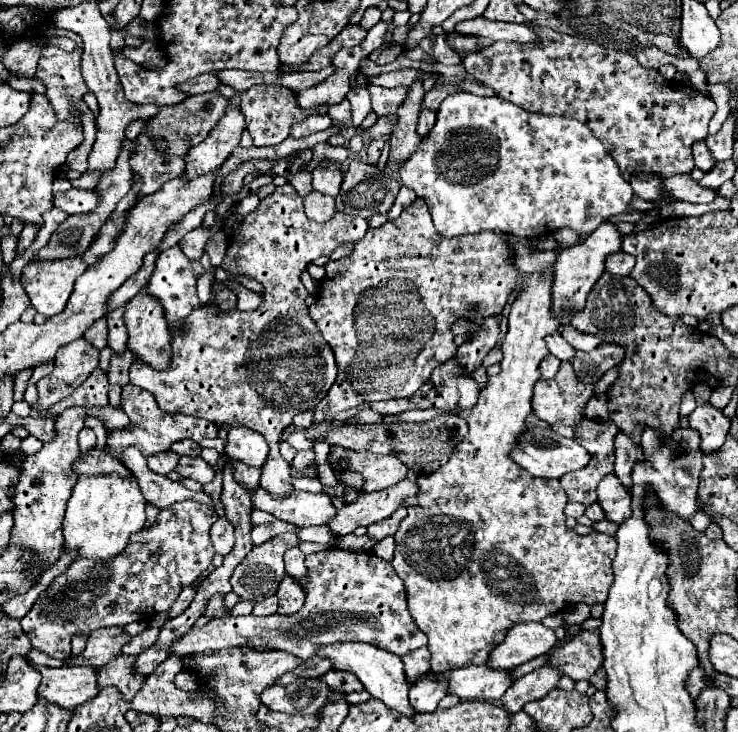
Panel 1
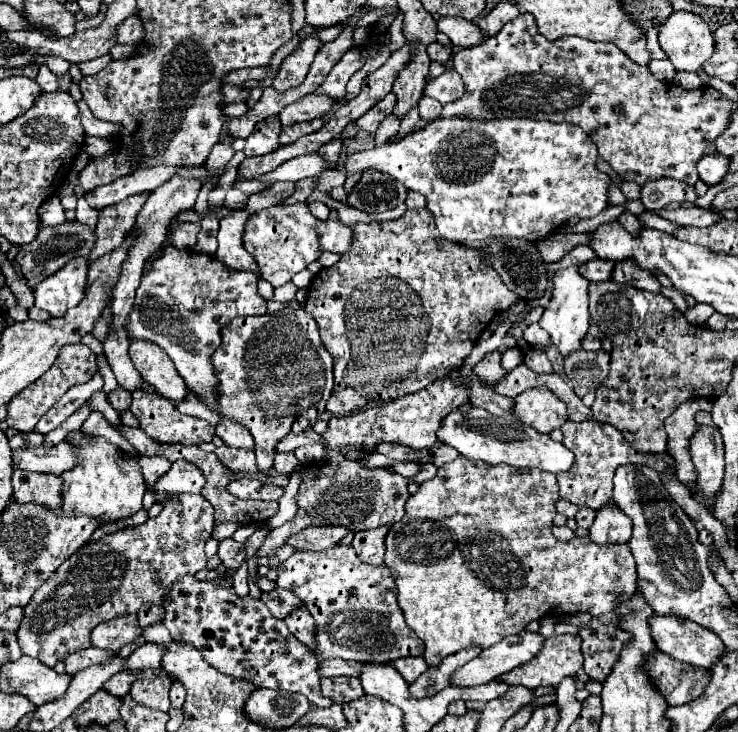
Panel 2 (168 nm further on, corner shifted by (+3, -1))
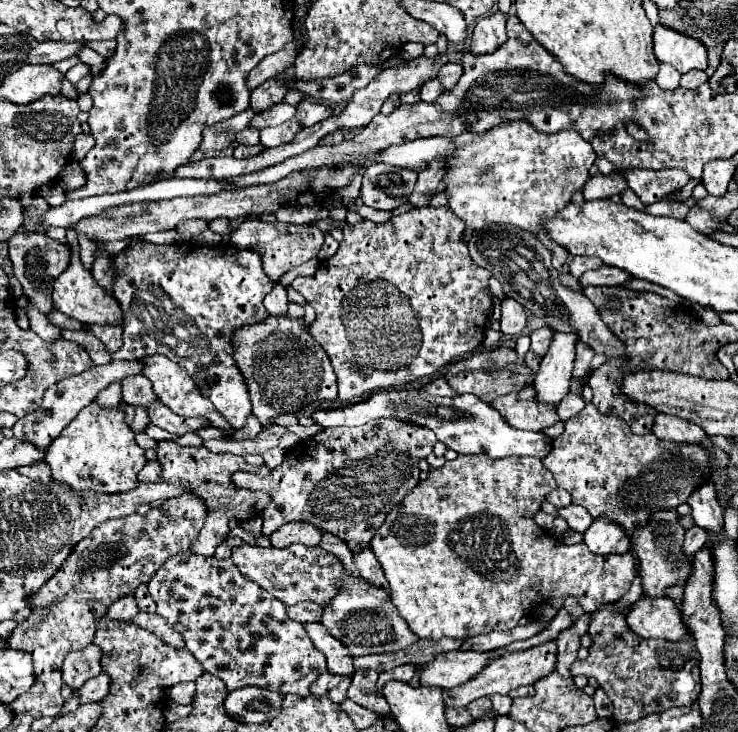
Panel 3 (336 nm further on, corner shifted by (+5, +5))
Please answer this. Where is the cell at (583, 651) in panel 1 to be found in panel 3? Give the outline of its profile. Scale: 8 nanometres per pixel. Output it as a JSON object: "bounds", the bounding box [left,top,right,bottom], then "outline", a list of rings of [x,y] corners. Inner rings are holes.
{"bounds":[443,642,557,708],"outline":[[[545,642],[541,646],[523,650],[523,652],[505,652],[493,660],[489,660],[485,664],[485,668],[471,678],[469,682],[455,686],[451,690],[443,690],[443,702],[445,708],[465,708],[469,702],[483,698],[483,696],[491,696],[491,694],[509,694],[511,690],[525,686],[525,684],[535,684],[539,678],[551,674],[551,670],[555,670],[555,662],[557,662],[557,654],[555,654],[555,642]]]}

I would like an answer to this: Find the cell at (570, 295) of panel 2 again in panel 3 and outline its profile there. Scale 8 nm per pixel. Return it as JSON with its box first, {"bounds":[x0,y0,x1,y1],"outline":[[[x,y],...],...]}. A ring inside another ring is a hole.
{"bounds":[533,332,575,406],"outline":[[[555,332],[551,348],[543,356],[537,376],[533,378],[533,388],[537,400],[543,404],[557,406],[567,394],[573,378],[573,358],[575,358],[575,334]]]}

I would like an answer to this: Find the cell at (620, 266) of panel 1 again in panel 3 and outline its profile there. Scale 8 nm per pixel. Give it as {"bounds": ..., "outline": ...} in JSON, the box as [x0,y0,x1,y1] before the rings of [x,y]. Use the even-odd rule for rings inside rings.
{"bounds":[569,256,603,278],"outline":[[[575,256],[575,258],[571,260],[571,266],[569,266],[569,270],[571,270],[571,274],[573,274],[575,278],[581,278],[581,274],[583,274],[583,272],[587,272],[587,270],[595,270],[595,268],[601,268],[601,266],[603,266],[601,258]]]}

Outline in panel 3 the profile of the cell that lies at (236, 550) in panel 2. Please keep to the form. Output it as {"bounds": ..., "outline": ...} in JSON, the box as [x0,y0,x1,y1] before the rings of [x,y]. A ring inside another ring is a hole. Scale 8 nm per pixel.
{"bounds":[233,544,343,608],"outline":[[[243,544],[233,550],[233,562],[243,576],[257,582],[263,590],[267,590],[287,606],[309,600],[325,608],[343,588],[343,564],[335,554],[319,546],[291,544],[287,548],[259,548]]]}

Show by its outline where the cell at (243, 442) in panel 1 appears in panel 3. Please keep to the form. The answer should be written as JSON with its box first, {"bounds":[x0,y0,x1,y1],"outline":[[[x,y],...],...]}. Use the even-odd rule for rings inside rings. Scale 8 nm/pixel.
{"bounds":[113,242,275,430],"outline":[[[133,242],[129,248],[113,256],[113,272],[113,294],[119,298],[123,314],[127,314],[123,346],[113,354],[113,360],[135,360],[153,354],[167,356],[195,378],[201,394],[211,398],[227,422],[239,430],[247,420],[247,414],[251,414],[251,398],[245,378],[233,358],[233,334],[237,328],[263,322],[269,316],[263,306],[263,298],[275,288],[275,282],[271,282],[263,272],[259,252],[239,248],[231,242],[217,248],[201,246],[197,242],[169,246]]]}

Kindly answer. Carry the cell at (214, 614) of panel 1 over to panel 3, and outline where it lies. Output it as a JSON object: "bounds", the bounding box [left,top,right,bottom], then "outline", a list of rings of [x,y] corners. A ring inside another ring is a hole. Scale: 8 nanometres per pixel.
{"bounds":[149,552,327,694],"outline":[[[181,552],[171,556],[149,582],[149,594],[157,604],[157,612],[175,628],[185,648],[201,662],[205,672],[221,678],[227,690],[243,686],[267,688],[281,694],[311,694],[309,684],[327,670],[325,656],[313,646],[305,628],[287,616],[287,606],[277,598],[271,598],[259,584],[247,580],[233,560],[217,560],[215,556],[199,556],[193,552]]]}

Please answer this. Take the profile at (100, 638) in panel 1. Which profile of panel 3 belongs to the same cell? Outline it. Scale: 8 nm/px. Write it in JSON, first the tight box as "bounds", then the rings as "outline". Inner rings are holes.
{"bounds":[107,594,139,622],"outline":[[[127,594],[123,598],[119,598],[119,602],[111,604],[109,610],[107,610],[107,618],[111,620],[121,620],[121,622],[131,622],[135,618],[135,614],[139,612],[137,608],[137,602],[135,602],[135,596],[133,594]]]}

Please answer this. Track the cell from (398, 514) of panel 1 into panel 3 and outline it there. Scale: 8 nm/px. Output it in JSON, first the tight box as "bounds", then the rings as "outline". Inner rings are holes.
{"bounds":[353,548,389,592],"outline":[[[371,548],[359,550],[359,554],[355,554],[353,560],[355,560],[355,566],[357,566],[361,578],[365,578],[371,586],[379,586],[385,592],[389,592],[389,586],[383,578],[383,570],[381,570],[379,562],[375,562],[375,554],[371,554]]]}

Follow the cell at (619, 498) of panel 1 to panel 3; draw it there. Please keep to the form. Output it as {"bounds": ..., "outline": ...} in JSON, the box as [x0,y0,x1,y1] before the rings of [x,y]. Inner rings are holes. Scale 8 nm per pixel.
{"bounds":[583,518,629,556],"outline":[[[605,518],[593,520],[589,530],[585,532],[583,542],[587,548],[597,556],[609,556],[609,554],[625,554],[629,552],[629,540],[627,536],[615,526],[613,522],[607,522]]]}

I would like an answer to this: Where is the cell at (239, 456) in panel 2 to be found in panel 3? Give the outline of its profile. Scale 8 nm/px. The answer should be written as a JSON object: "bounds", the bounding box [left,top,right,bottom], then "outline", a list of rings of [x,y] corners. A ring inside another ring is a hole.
{"bounds":[231,414,261,440],"outline":[[[251,414],[251,416],[247,416],[247,422],[245,422],[245,426],[241,428],[241,430],[237,430],[235,432],[235,436],[231,436],[231,438],[235,438],[235,440],[245,440],[245,438],[255,438],[259,432],[261,432],[261,422]]]}

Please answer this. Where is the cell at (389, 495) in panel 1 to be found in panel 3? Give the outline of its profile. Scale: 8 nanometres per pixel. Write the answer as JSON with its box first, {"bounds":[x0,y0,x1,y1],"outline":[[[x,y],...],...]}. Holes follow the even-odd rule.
{"bounds":[269,522,321,548],"outline":[[[289,522],[283,524],[275,534],[269,536],[273,548],[287,548],[295,542],[307,544],[307,546],[317,546],[321,540],[321,532],[317,526],[311,526],[307,522]]]}

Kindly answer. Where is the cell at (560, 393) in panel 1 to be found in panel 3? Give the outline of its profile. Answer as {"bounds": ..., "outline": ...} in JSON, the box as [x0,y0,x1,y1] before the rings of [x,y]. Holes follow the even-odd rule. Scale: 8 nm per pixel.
{"bounds":[491,386,559,432],"outline":[[[525,386],[515,394],[499,396],[495,402],[491,402],[491,406],[503,416],[509,426],[519,430],[539,432],[559,422],[555,406],[543,406],[543,402],[535,402],[533,386]]]}

